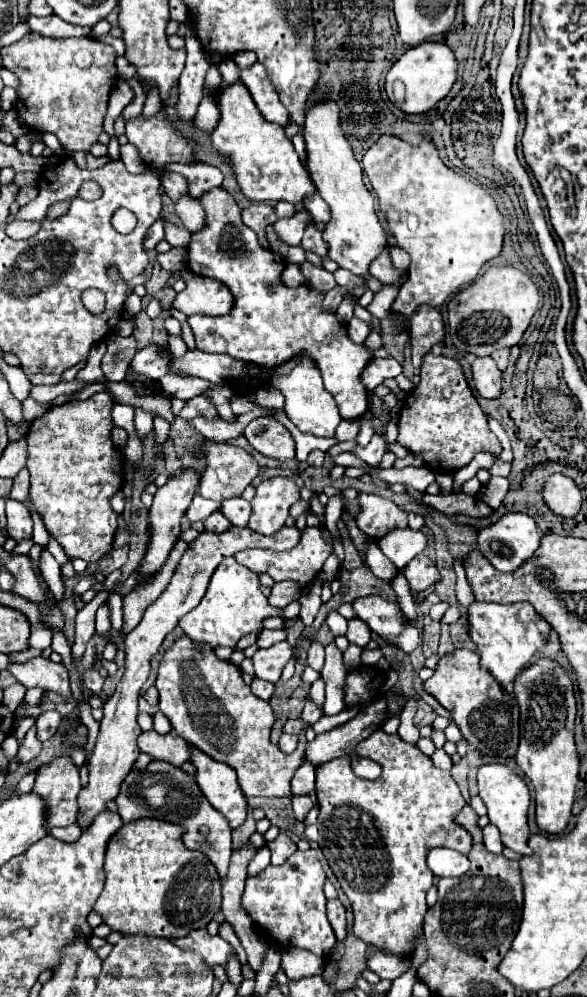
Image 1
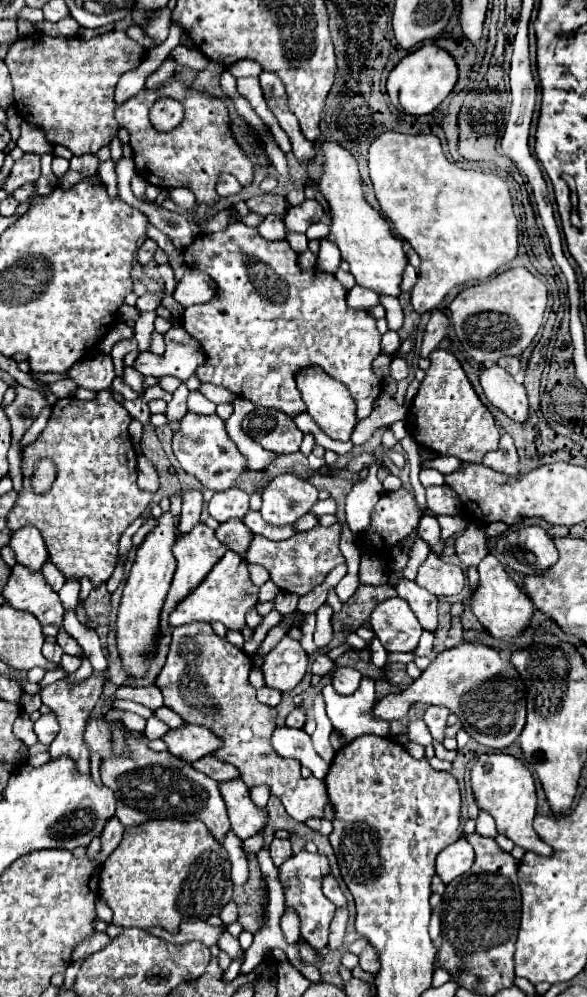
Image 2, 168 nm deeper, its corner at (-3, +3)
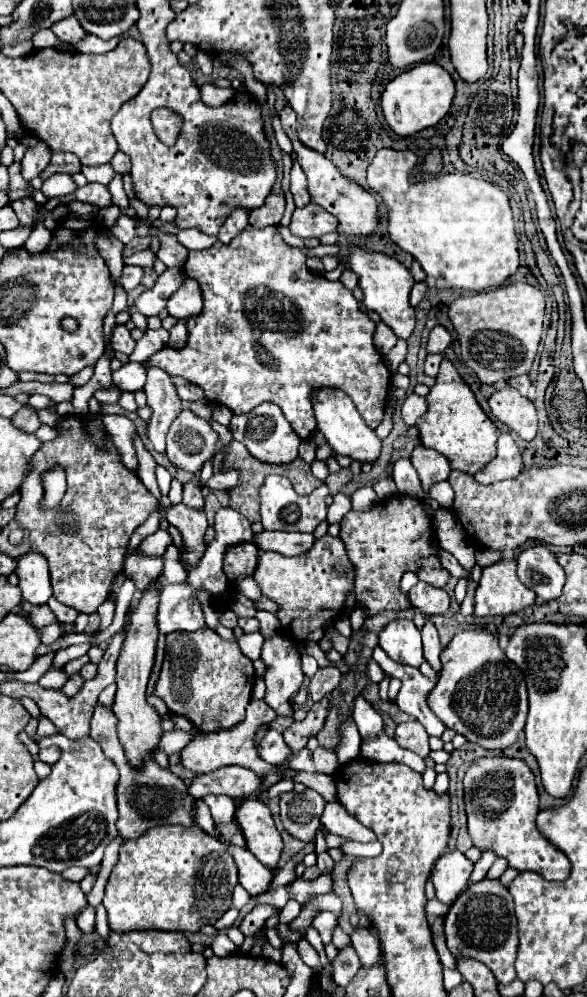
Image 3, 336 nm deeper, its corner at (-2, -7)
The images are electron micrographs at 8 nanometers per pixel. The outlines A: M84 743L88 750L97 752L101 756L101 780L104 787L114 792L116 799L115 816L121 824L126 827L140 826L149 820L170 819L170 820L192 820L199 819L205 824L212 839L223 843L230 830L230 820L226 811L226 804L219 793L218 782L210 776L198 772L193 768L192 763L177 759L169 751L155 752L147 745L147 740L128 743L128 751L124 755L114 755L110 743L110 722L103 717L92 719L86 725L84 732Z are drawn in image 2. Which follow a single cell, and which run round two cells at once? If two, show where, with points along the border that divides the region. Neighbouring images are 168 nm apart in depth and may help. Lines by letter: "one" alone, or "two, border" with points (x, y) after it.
A: one

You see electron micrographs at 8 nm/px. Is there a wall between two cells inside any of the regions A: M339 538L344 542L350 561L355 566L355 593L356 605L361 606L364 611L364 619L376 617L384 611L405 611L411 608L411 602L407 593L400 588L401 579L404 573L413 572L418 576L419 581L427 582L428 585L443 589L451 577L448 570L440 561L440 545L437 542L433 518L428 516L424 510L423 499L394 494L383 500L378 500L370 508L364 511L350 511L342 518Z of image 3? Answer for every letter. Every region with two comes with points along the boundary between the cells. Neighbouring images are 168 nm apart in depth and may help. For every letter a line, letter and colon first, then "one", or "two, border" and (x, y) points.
A: one

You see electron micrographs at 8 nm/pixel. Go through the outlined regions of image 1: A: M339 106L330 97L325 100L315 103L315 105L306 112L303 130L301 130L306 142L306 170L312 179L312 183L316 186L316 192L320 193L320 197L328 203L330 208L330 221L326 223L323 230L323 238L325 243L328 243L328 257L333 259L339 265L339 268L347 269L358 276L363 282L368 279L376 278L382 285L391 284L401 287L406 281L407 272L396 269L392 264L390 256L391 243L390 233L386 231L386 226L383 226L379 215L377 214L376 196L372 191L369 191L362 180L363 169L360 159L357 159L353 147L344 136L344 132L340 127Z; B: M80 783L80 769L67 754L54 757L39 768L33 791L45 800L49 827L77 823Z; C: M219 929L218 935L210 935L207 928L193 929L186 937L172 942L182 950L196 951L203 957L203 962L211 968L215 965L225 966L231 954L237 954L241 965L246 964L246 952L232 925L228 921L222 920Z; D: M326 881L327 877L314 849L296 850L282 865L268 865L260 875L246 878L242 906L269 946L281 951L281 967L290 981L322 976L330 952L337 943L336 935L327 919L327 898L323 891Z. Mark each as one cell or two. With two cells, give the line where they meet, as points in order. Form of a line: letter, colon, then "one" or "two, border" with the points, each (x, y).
A: two, border (389, 248), (385, 247), (369, 265), (369, 271), (373, 277)
B: one
C: two, border (218, 934), (229, 943), (235, 953)
D: two, border (281, 952), (294, 946), (306, 949), (326, 959)

